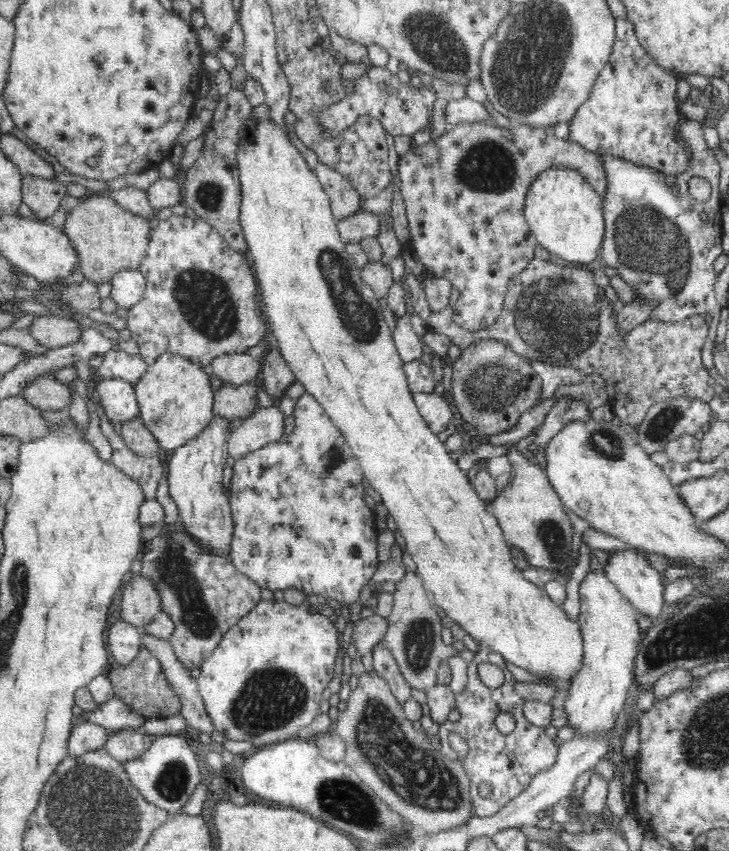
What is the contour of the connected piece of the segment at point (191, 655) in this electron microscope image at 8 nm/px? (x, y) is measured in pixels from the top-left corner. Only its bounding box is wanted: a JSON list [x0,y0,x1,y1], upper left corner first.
[141,531,261,670]

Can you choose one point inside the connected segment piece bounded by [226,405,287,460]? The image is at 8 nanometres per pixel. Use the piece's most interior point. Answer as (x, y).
(266, 425)

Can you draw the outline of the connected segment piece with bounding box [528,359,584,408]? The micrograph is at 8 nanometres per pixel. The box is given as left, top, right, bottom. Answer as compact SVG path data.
M528 359L528 365L534 374L539 376L542 383L541 395L534 404L534 408L554 396L559 384L575 384L584 379L576 369L570 369L570 367L552 366L537 359Z

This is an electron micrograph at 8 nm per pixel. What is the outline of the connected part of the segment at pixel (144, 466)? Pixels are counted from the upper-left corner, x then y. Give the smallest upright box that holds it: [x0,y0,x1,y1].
[100,414,164,499]

